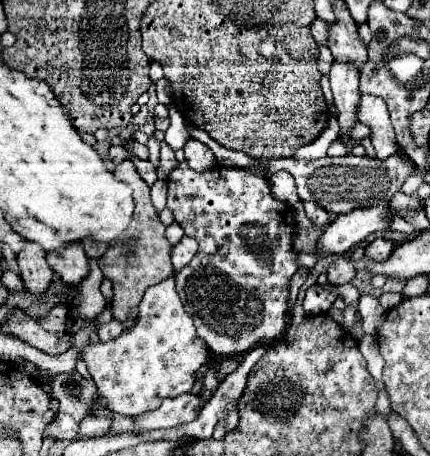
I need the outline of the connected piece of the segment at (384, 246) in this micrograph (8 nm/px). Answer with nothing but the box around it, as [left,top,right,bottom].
[365,239,395,261]

